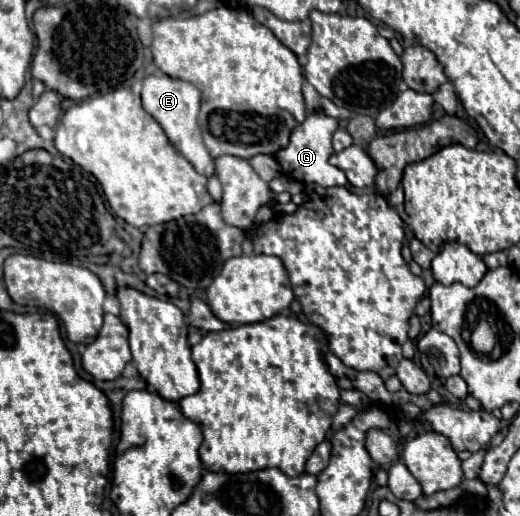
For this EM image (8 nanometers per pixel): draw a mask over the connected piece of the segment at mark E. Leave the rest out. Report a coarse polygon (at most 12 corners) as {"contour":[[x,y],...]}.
{"contour":[[167,75],[143,81],[143,109],[207,179],[215,161],[197,123],[199,89]]}

